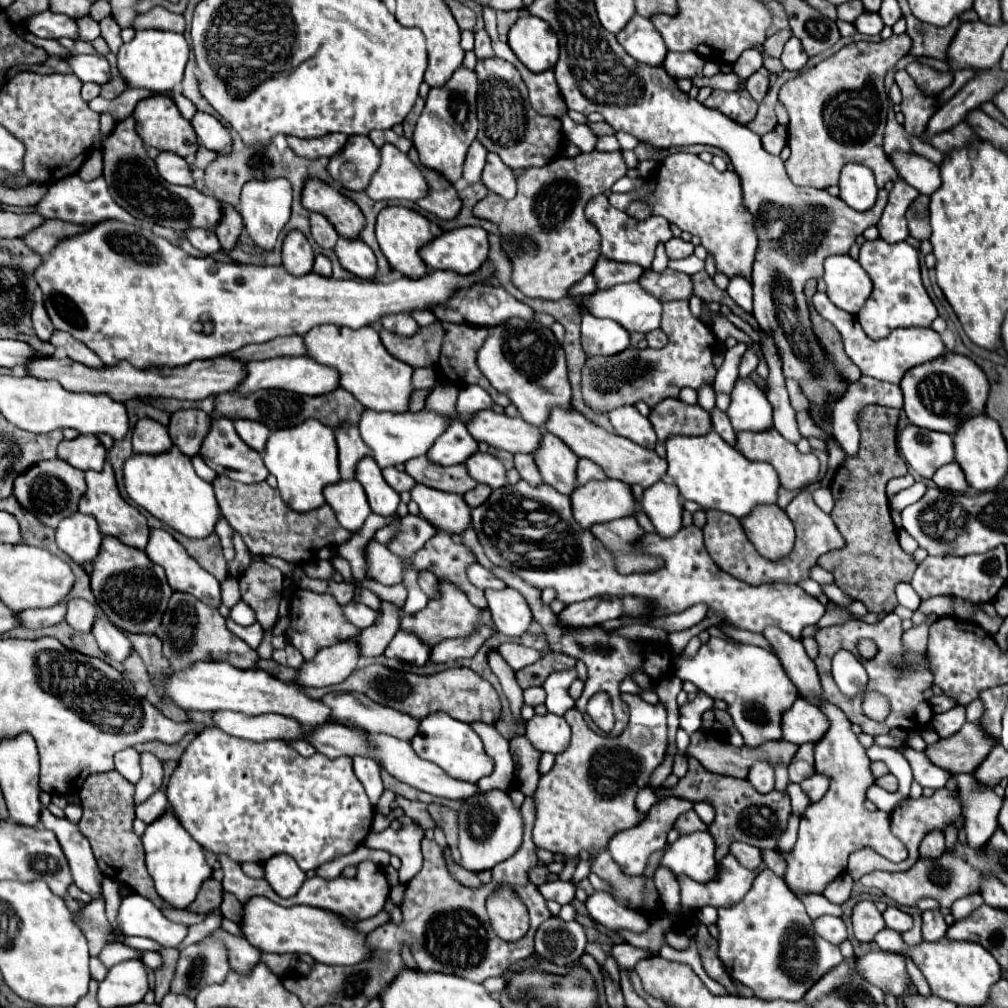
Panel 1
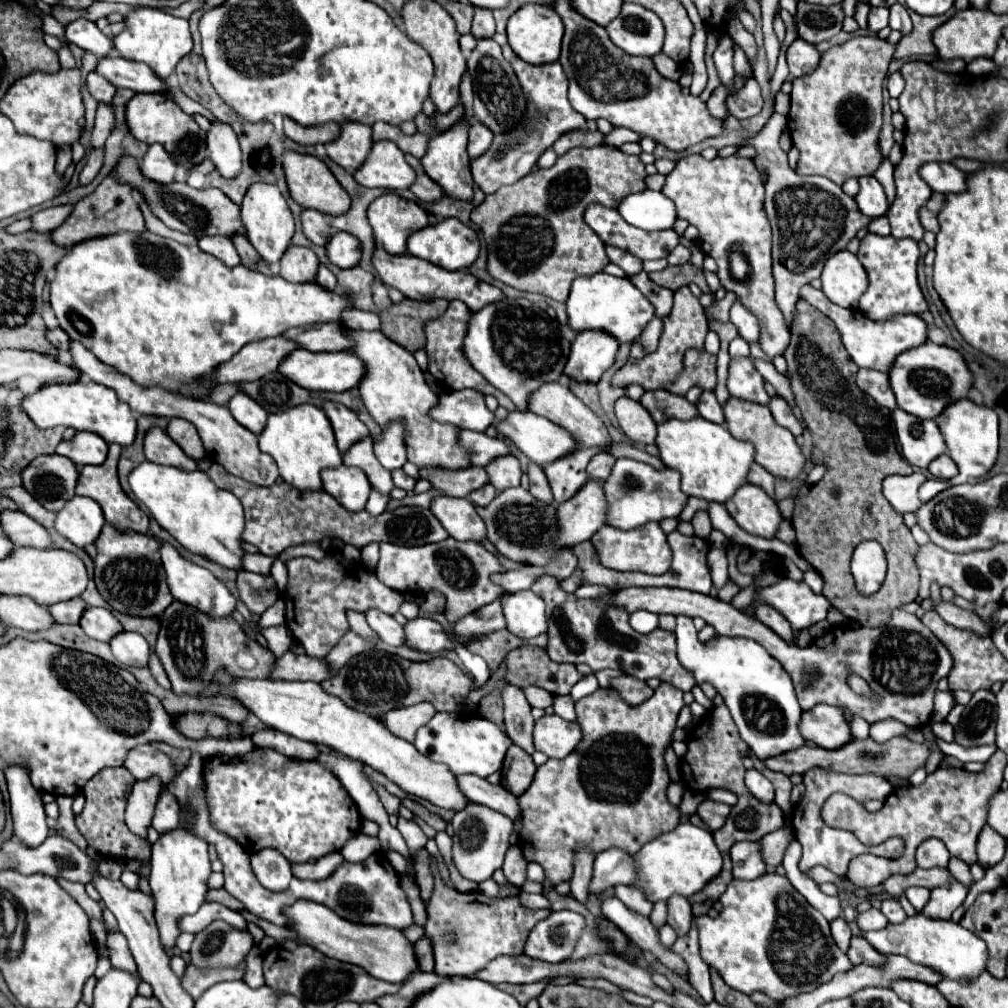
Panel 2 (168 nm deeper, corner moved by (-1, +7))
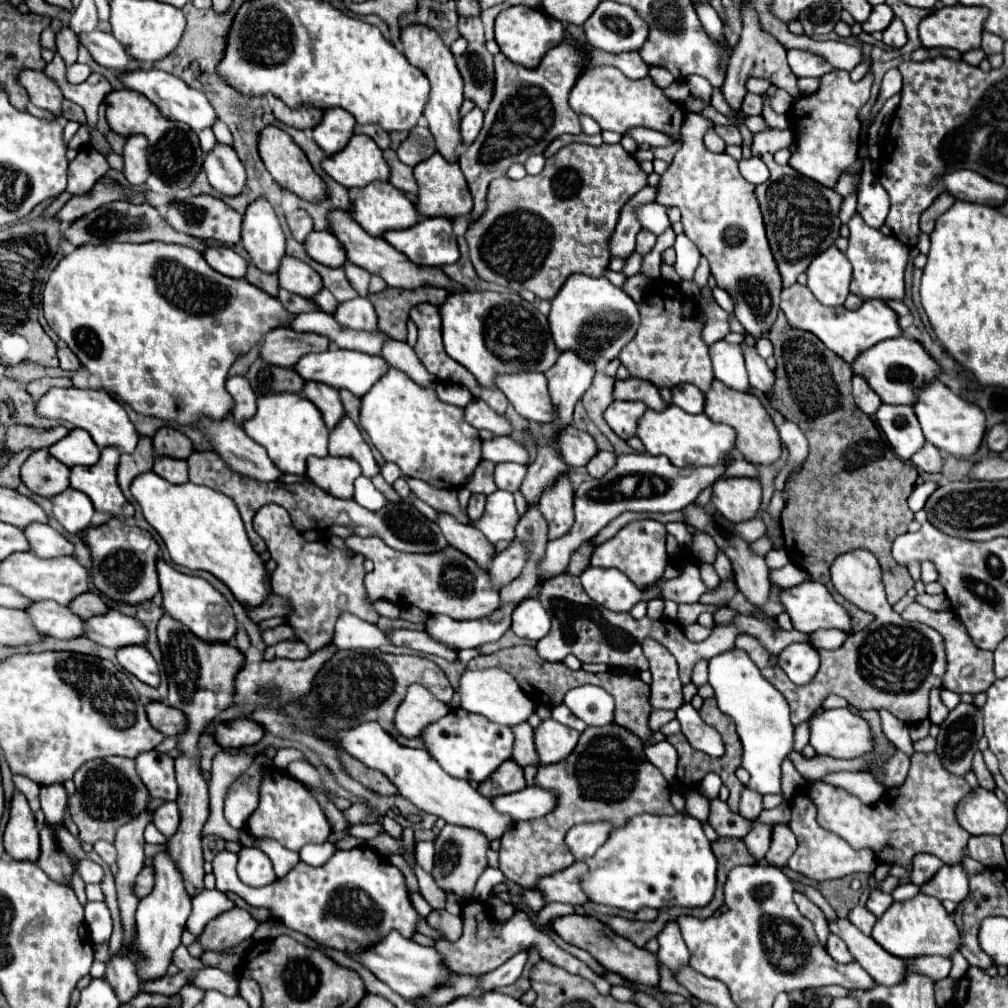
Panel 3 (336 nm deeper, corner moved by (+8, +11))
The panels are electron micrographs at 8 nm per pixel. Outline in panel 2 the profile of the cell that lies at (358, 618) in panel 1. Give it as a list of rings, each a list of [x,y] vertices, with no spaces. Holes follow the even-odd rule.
[[[371,609],[365,613],[365,617],[367,617],[367,623],[371,625],[371,629],[379,633],[383,643],[393,645],[393,647],[405,645],[405,629],[391,615],[385,615],[383,611]]]

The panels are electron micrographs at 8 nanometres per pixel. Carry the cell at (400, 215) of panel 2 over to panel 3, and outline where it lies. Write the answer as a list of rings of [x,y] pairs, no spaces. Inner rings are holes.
[[[370,183],[352,203],[352,217],[372,237],[392,229],[408,229],[418,223],[418,211],[410,199],[390,183]]]

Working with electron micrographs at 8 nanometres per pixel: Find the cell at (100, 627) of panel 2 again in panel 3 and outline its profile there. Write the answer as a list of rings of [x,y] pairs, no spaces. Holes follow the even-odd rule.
[[[106,611],[84,621],[84,637],[104,647],[124,647],[128,643],[146,643],[146,629],[132,617],[120,611]]]

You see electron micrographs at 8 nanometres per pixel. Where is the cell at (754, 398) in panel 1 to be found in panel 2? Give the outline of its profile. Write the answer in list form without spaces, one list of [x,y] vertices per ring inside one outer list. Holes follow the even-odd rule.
[[[751,357],[745,359],[731,359],[729,363],[729,377],[727,389],[733,397],[767,405],[769,395],[765,391],[765,381],[753,365]]]

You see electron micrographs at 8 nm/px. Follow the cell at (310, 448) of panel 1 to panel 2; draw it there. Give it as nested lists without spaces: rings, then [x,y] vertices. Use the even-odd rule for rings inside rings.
[[[303,403],[299,407],[291,407],[287,411],[269,415],[263,433],[259,435],[259,449],[263,453],[269,453],[277,461],[283,479],[301,491],[321,489],[321,469],[341,465],[341,453],[337,449],[331,423],[323,409],[311,403]]]

